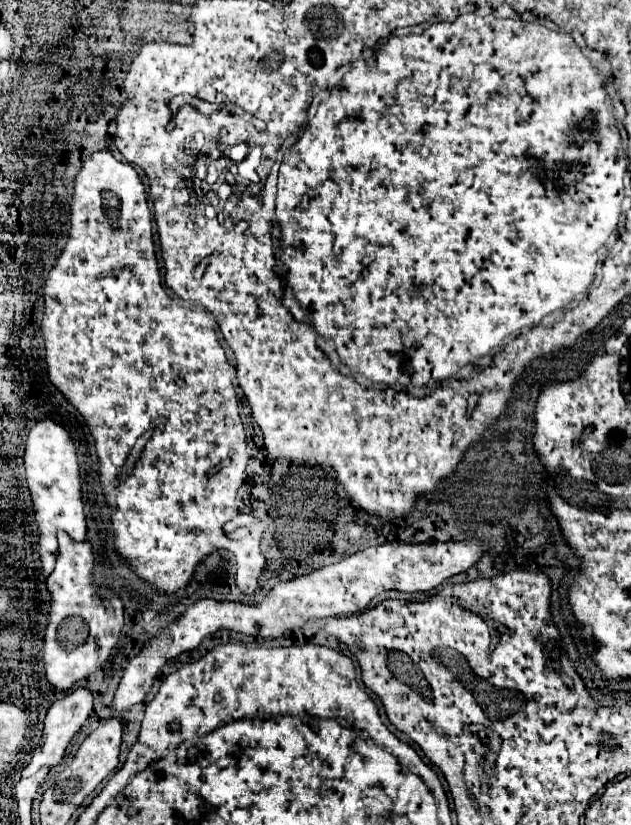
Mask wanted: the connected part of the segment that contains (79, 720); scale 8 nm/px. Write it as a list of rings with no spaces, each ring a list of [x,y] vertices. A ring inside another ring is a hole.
[[[76,689],[70,691],[68,695],[64,695],[62,699],[54,701],[52,707],[46,713],[46,721],[44,721],[44,731],[42,731],[42,745],[36,749],[32,761],[30,761],[30,771],[40,769],[40,767],[48,767],[50,759],[56,759],[56,755],[60,755],[60,761],[66,753],[66,749],[62,747],[62,751],[54,751],[54,745],[68,745],[72,741],[72,737],[76,735],[76,731],[86,723],[86,719],[92,713],[92,693],[88,689]]]

